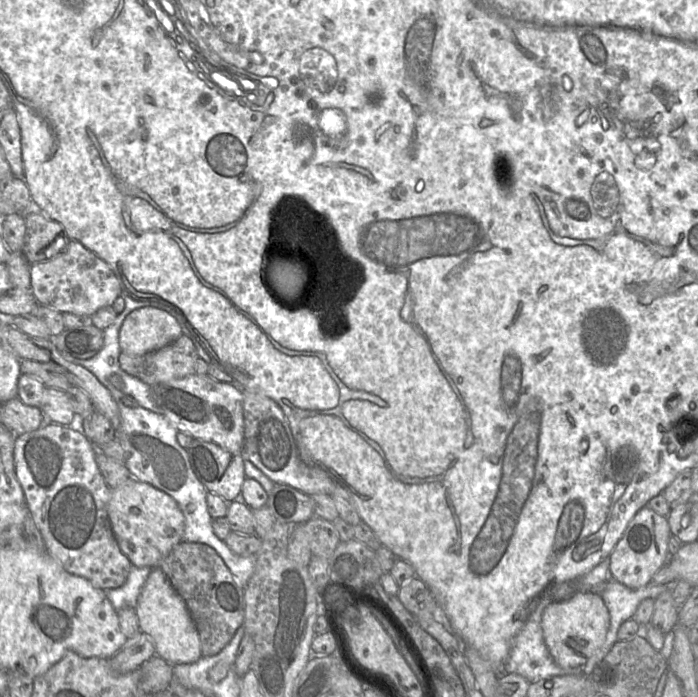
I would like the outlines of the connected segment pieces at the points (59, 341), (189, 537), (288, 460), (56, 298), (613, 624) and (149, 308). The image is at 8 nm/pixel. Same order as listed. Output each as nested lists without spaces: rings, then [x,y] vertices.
[[[94,325],[66,328],[53,336],[52,342],[62,356],[68,354],[78,359],[90,359],[101,350],[104,334]]]
[[[122,400],[117,404],[120,425],[115,429],[115,439],[125,452],[124,464],[131,476],[170,495],[177,502],[185,518],[182,541],[203,543],[214,548],[231,571],[235,583],[244,589],[254,572],[257,556],[240,556],[215,535],[212,528],[213,518],[206,503],[208,491],[195,475],[186,449],[177,441],[178,430],[159,413],[141,407],[133,410],[132,407],[125,406]]]
[[[242,390],[242,392],[244,413],[242,456],[244,460],[250,460],[275,483],[290,485],[308,495],[331,495],[336,481],[327,472],[308,467],[302,462],[281,407],[271,398],[254,390]]]
[[[70,239],[65,249],[50,259],[30,264],[31,293],[37,303],[60,313],[74,313],[91,316],[103,307],[112,306],[124,291],[120,277],[112,267],[80,241]]]
[[[610,578],[605,589],[600,594],[610,614],[610,627],[602,646],[579,667],[583,674],[589,676],[595,666],[606,656],[617,640],[620,625],[628,619],[633,619],[640,602],[646,598],[657,598],[667,590],[673,589],[673,583],[653,584],[649,583],[638,589],[631,589],[617,580]]]
[[[160,304],[147,305],[132,311],[124,320],[119,332],[119,345],[121,351],[131,356],[143,356],[147,353],[159,350],[171,342],[175,341],[183,334],[182,328],[177,319],[165,309],[160,307]]]

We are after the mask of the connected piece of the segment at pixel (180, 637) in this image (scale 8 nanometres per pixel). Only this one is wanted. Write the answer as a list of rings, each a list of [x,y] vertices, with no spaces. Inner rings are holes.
[[[155,567],[151,569],[138,597],[135,612],[138,617],[140,630],[152,637],[155,643],[156,655],[164,659],[166,662],[171,665],[193,663],[202,657],[201,642],[195,622],[191,617],[184,599],[174,589],[161,568]]]

